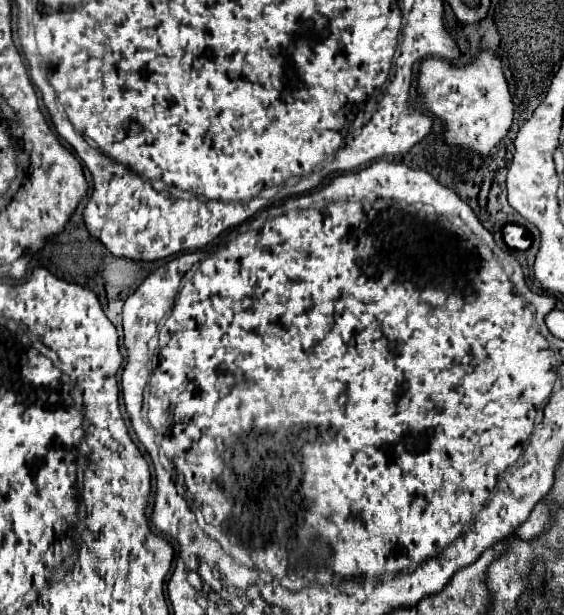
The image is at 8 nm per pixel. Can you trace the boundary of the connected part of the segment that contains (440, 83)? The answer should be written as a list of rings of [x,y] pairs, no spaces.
[[[486,49],[482,51],[482,55],[478,55],[472,63],[464,67],[456,67],[436,57],[424,59],[420,65],[420,73],[417,74],[417,93],[420,93],[426,111],[444,121],[446,141],[450,145],[462,145],[480,155],[486,155],[492,151],[492,147],[500,143],[500,139],[508,133],[512,125],[514,105],[512,95],[508,91],[508,83],[502,75],[500,59],[496,59],[496,55]]]

